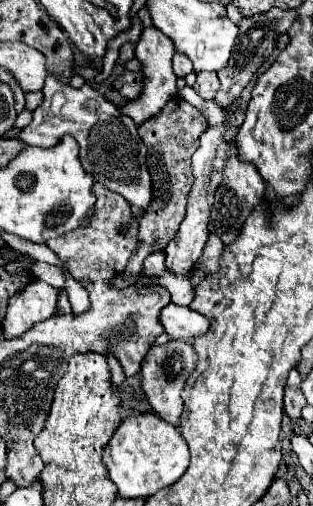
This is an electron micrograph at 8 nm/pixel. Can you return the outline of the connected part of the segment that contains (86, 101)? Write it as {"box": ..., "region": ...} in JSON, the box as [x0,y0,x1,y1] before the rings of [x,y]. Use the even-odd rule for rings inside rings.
{"box":[20,73,152,211],"region":[[[48,73],[42,91],[44,101],[40,107],[36,107],[32,123],[20,131],[20,139],[26,145],[54,147],[64,135],[72,135],[80,145],[82,167],[92,175],[94,183],[100,183],[106,189],[122,195],[138,211],[146,211],[152,203],[152,177],[146,165],[148,149],[138,135],[138,125],[124,115],[118,105],[104,99],[90,85],[74,89],[70,83],[64,83],[60,77]],[[56,91],[66,95],[66,105],[60,109],[60,113],[52,111],[52,95]]]}

